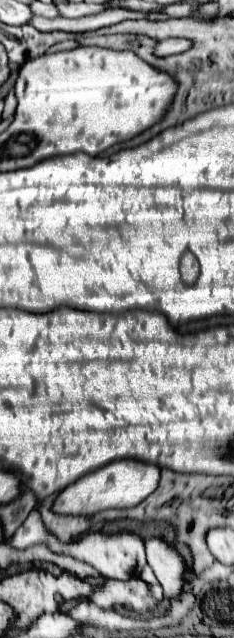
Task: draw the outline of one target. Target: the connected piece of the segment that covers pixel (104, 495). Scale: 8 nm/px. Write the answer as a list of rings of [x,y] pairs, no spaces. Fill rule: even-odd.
[[[136,459],[112,461],[92,473],[80,477],[70,487],[66,487],[58,495],[58,499],[54,503],[54,511],[64,513],[64,515],[94,515],[104,509],[134,507],[140,501],[144,501],[158,487],[158,479],[160,479],[160,467],[156,467],[156,465],[142,463]]]

